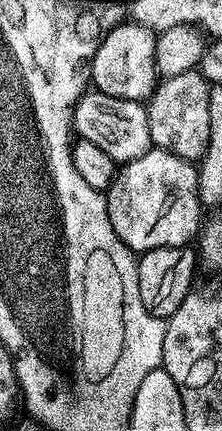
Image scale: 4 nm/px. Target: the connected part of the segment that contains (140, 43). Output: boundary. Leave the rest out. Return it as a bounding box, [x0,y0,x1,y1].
[91,24,159,102]

